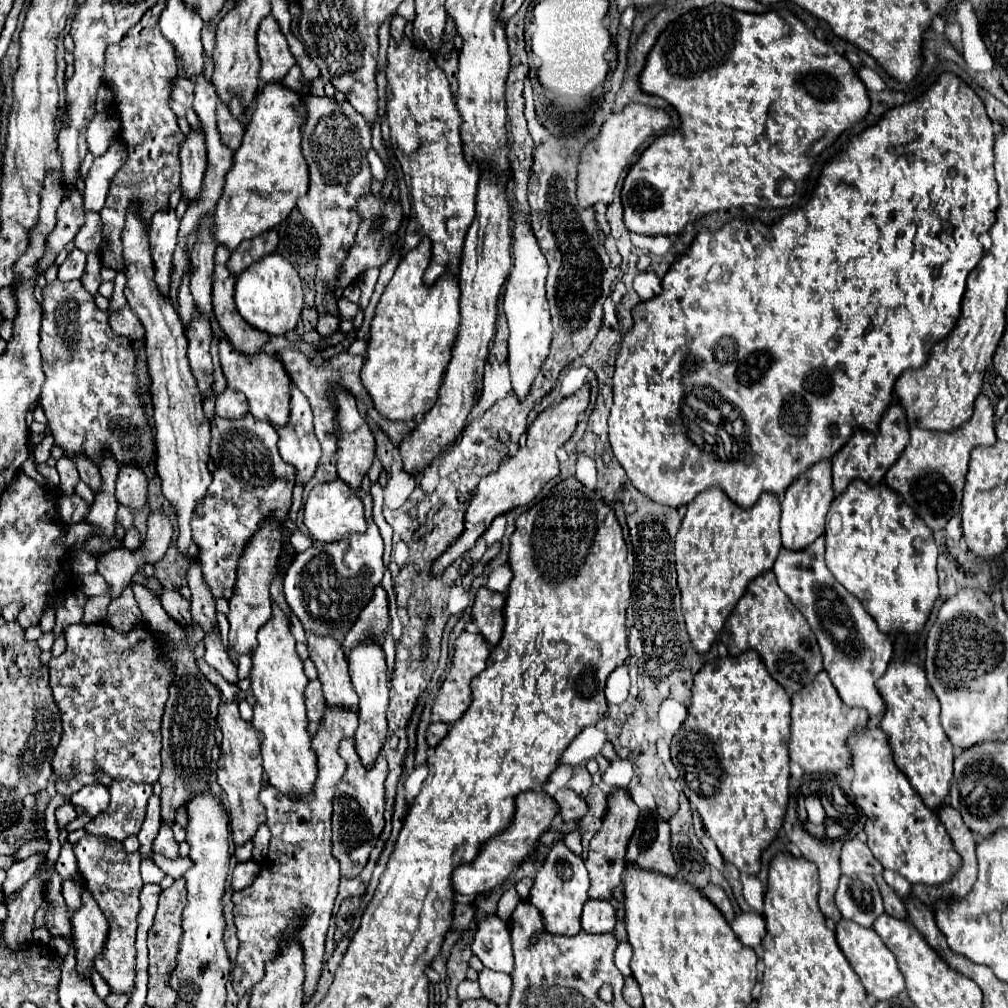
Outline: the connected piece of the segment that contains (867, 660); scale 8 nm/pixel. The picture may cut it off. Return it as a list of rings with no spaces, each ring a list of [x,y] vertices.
[[[819,537],[803,551],[781,549],[773,571],[779,587],[789,595],[791,603],[811,625],[823,653],[825,671],[829,673],[843,703],[847,707],[865,707],[871,717],[877,717],[885,711],[885,703],[877,691],[875,679],[885,675],[885,669],[893,659],[893,641],[877,629],[873,617],[863,609],[861,601],[837,583],[825,565],[823,553],[825,537]]]

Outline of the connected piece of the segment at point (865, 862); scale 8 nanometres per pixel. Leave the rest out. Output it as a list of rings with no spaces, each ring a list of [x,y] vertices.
[[[853,837],[845,841],[843,851],[841,851],[841,873],[843,875],[857,875],[857,873],[867,873],[867,875],[881,875],[883,867],[881,863],[873,857],[869,851],[867,843],[861,837]]]

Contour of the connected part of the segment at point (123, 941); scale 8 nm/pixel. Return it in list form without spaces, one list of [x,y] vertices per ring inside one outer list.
[[[85,835],[83,839],[79,839],[79,843],[75,845],[75,855],[85,887],[109,921],[109,939],[105,943],[105,951],[95,959],[95,971],[111,987],[111,993],[131,997],[135,991],[135,931],[139,913],[139,891],[143,887],[143,879],[139,873],[141,855],[129,855],[123,851],[123,845],[119,841],[95,835]]]

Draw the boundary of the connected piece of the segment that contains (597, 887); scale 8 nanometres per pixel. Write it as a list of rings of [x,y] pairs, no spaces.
[[[619,789],[609,797],[609,811],[603,819],[601,829],[591,839],[589,855],[585,859],[585,866],[589,871],[589,879],[591,879],[591,889],[589,889],[591,899],[609,901],[613,897],[613,889],[621,885],[621,877],[625,871],[625,851],[627,851],[627,843],[635,831],[637,817],[639,817],[639,807],[633,803],[633,799],[629,797],[627,791]]]

